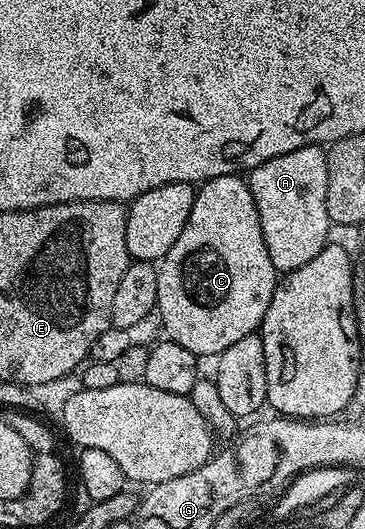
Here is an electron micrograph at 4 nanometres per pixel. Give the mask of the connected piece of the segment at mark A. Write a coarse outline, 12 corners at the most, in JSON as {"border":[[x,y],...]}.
{"border":[[322,146],[248,170],[271,263],[330,240]]}

